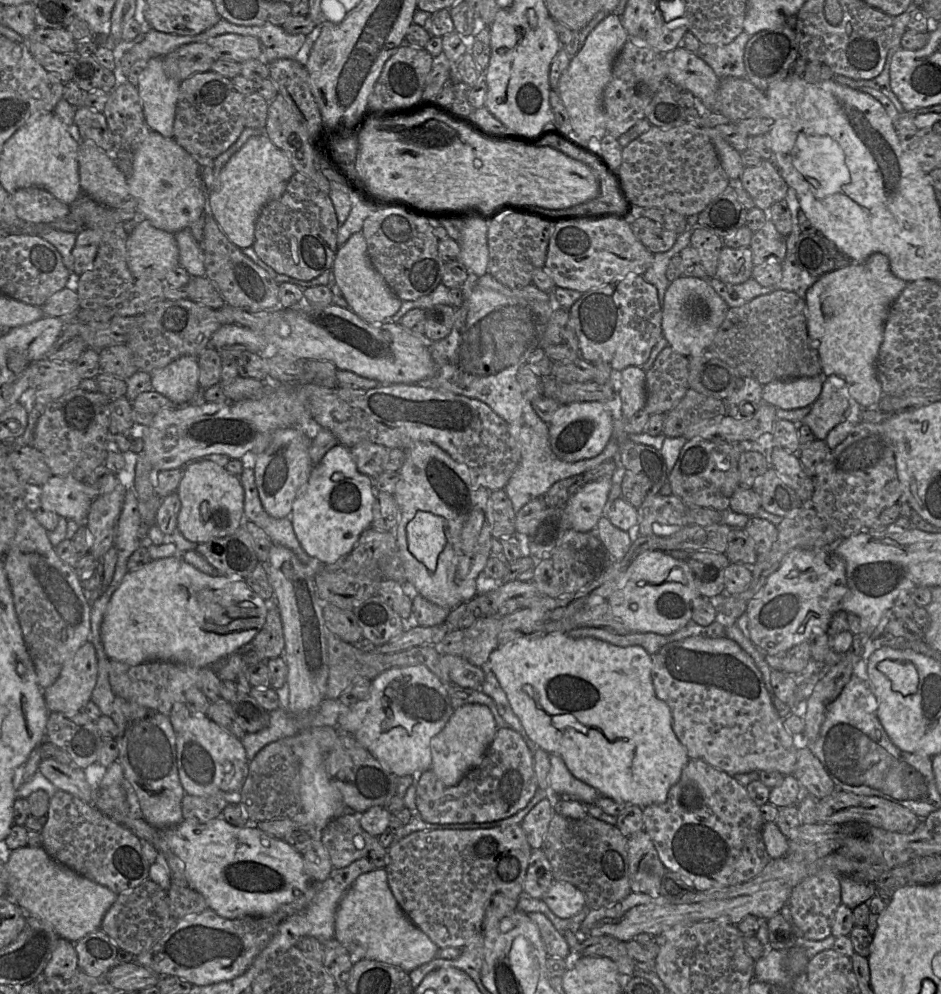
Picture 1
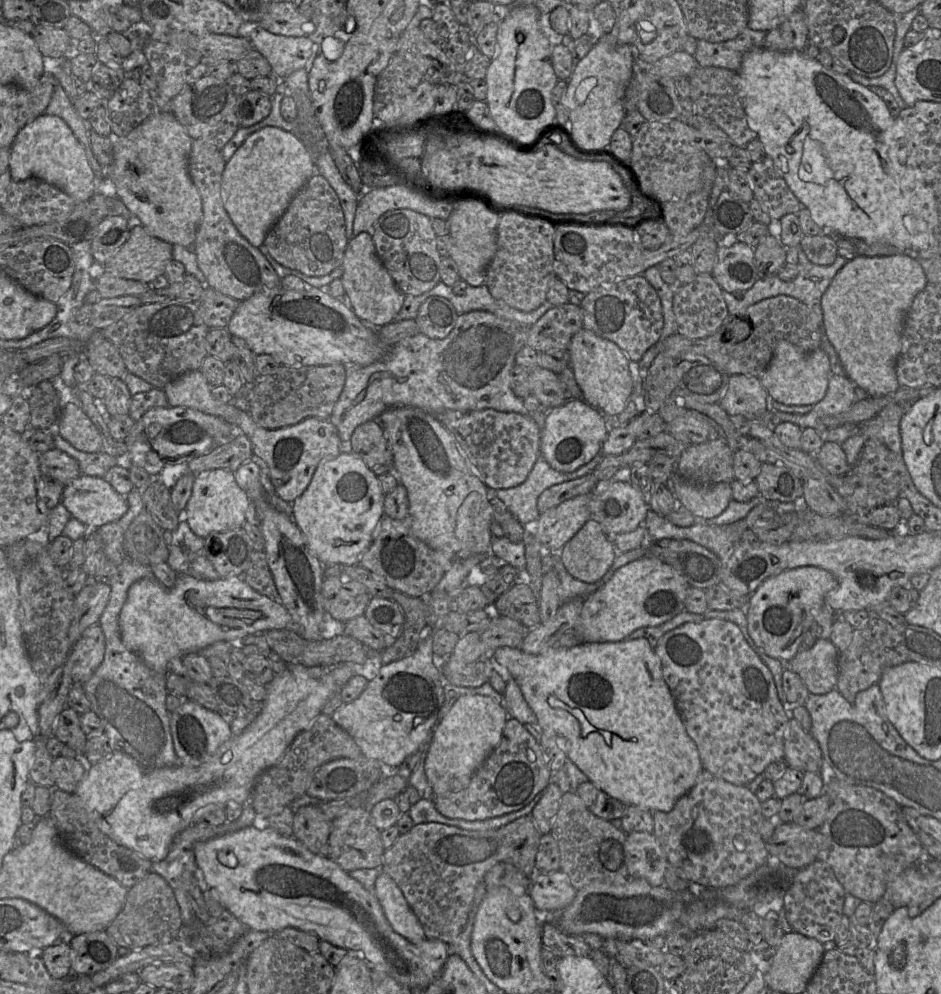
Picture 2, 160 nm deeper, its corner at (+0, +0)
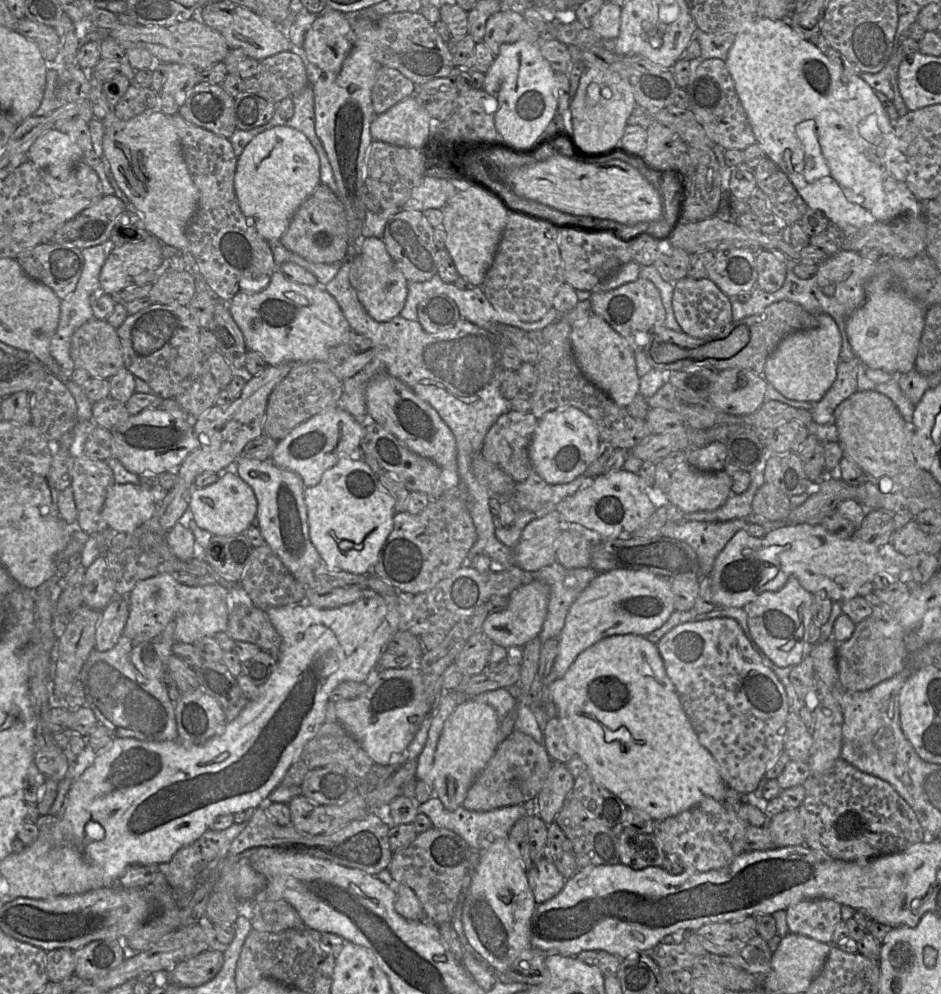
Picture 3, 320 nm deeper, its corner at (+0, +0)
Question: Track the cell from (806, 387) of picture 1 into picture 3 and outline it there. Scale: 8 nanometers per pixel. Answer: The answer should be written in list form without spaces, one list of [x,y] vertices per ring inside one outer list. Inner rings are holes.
[[[826,313],[815,315],[817,327],[786,335],[769,355],[763,377],[784,397],[807,402],[820,401],[833,384],[840,362],[842,337],[836,321]]]

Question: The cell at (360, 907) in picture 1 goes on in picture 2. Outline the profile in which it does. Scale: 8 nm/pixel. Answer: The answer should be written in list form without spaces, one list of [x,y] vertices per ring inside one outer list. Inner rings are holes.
[[[385,872],[377,877],[373,893],[392,929],[411,943],[426,939],[424,929],[407,903],[401,889]]]

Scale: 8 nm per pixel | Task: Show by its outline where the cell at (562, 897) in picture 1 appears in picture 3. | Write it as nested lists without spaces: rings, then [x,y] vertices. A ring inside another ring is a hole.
[[[545,857],[533,862],[526,875],[537,906],[559,894],[566,883],[562,874]]]

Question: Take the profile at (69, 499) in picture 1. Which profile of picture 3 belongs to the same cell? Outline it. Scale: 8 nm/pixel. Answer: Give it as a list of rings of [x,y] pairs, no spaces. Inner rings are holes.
[[[114,483],[107,490],[102,515],[113,531],[131,532],[149,520],[155,511],[150,487]]]

